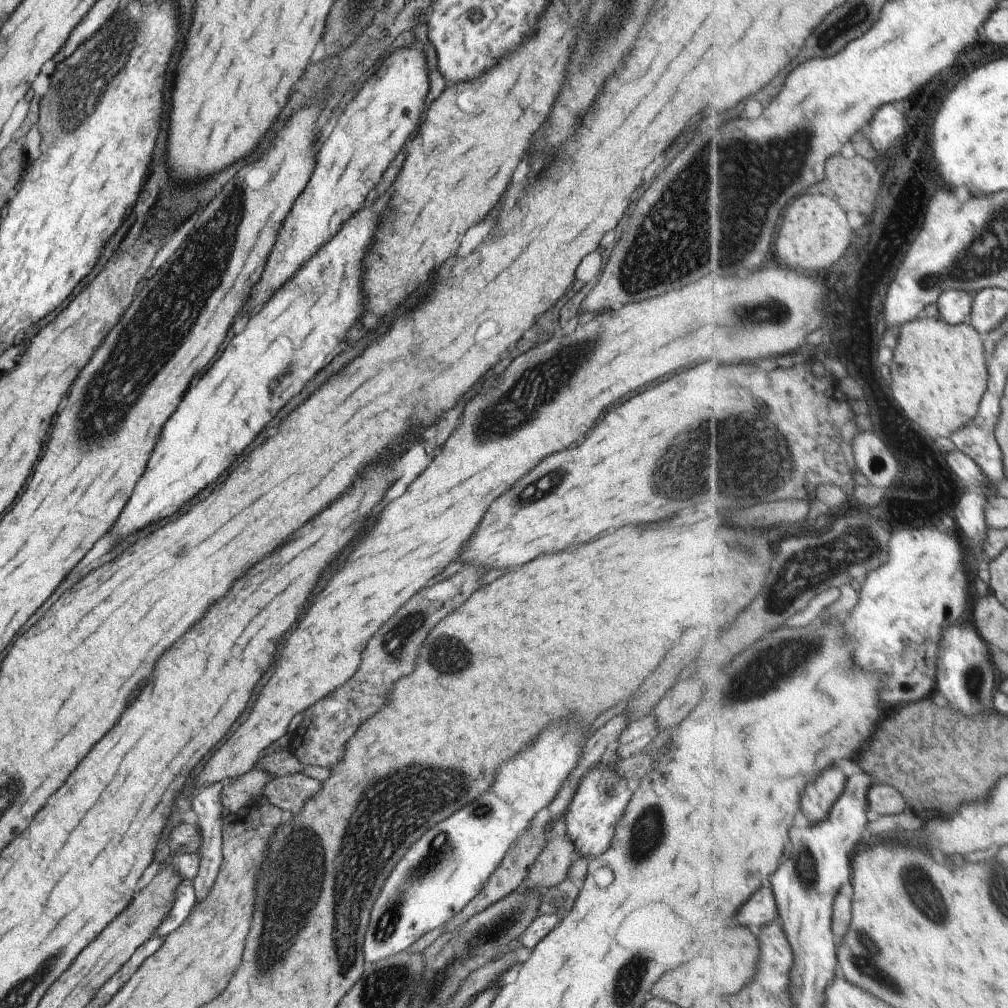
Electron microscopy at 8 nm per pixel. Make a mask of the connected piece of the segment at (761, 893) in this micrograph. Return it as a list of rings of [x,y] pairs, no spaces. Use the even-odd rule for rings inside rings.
[[[769,886],[757,890],[753,894],[753,900],[741,908],[737,914],[737,922],[743,926],[759,926],[763,928],[780,917],[780,910],[776,901],[774,890]]]

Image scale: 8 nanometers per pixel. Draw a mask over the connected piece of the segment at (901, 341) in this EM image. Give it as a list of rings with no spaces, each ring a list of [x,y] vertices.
[[[941,316],[908,321],[900,329],[893,348],[893,359],[889,363],[893,377],[890,387],[893,397],[903,414],[917,422],[930,436],[952,437],[956,431],[976,418],[984,394],[989,388],[989,354],[983,335],[970,322],[950,325]]]

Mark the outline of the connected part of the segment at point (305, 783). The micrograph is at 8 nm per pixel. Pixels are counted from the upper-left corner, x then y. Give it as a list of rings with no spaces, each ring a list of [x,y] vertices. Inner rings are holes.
[[[297,773],[291,776],[273,777],[261,788],[260,795],[265,795],[269,802],[279,807],[285,815],[295,815],[320,791],[321,785],[321,781]]]

